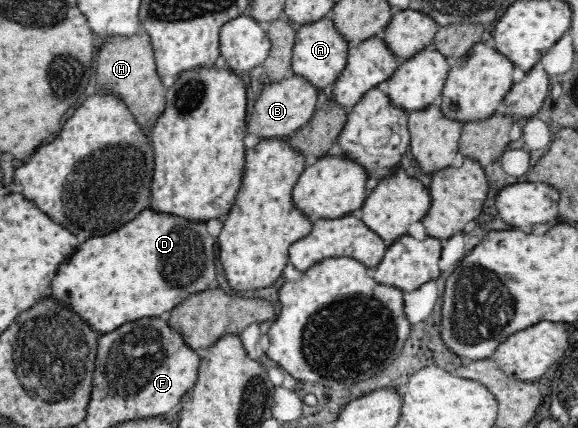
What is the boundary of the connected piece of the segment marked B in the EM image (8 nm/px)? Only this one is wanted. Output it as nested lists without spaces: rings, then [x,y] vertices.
[[[295,72],[276,82],[267,82],[256,100],[250,120],[248,120],[247,133],[256,135],[260,140],[268,139],[269,136],[286,137],[290,140],[303,125],[312,119],[317,110],[317,97],[318,89],[302,75],[296,75]]]

